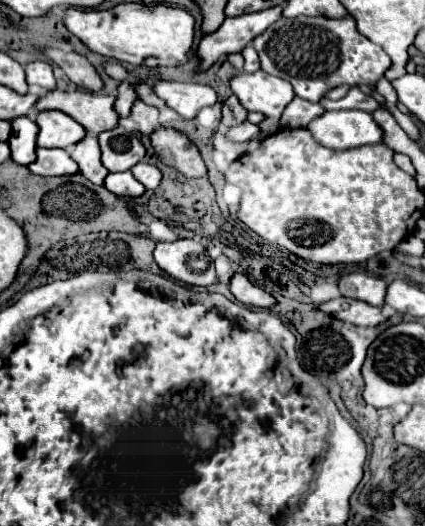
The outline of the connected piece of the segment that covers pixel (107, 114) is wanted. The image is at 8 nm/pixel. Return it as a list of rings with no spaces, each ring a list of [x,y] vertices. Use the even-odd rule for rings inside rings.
[[[51,91],[39,99],[37,111],[57,109],[73,117],[79,125],[85,127],[87,133],[103,133],[119,125],[119,115],[113,107],[115,97],[93,95],[87,91]]]

